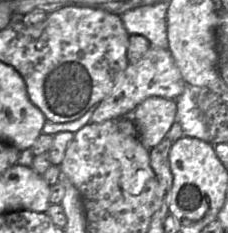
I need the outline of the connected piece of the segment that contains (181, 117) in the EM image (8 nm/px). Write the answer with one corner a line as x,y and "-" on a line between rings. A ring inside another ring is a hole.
186,86
175,101
177,105
175,122
181,125
183,135
211,142
211,135
196,103
195,88

